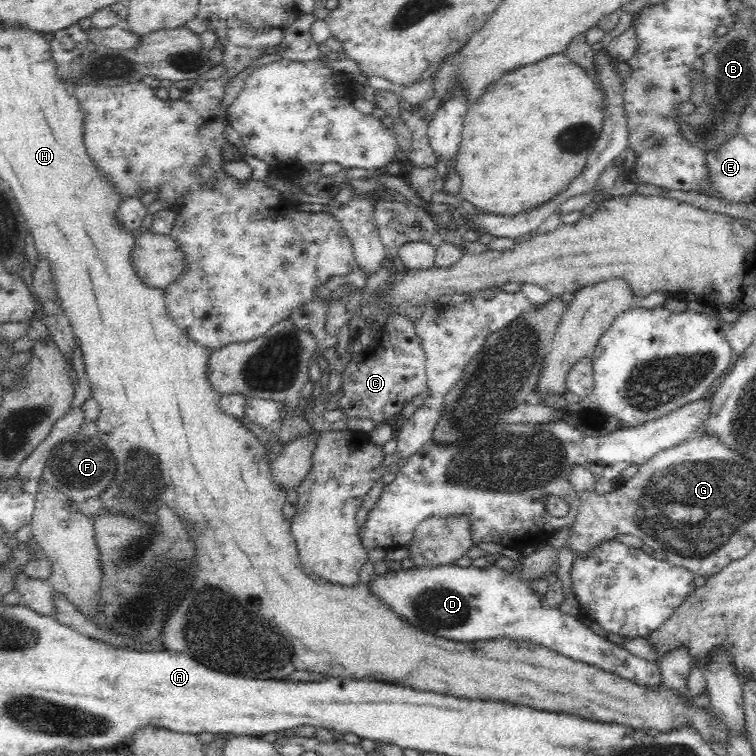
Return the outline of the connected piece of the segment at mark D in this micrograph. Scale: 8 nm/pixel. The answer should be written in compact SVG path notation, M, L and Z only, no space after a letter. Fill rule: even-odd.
M446 563L437 567L420 568L415 566L411 569L402 568L393 572L388 570L382 576L375 574L369 582L369 589L378 600L382 601L382 604L398 614L402 620L434 636L465 643L504 637L514 640L530 639L561 655L590 664L605 672L623 676L626 680L636 682L640 686L658 688L658 684L663 684L656 660L648 662L624 649L622 644L617 645L594 633L590 627L584 624L581 616L565 614L560 609L545 605L544 600L540 600L540 595L530 588L530 584L518 579L514 573L510 574L508 571L498 568L495 563L488 568L476 568L473 564L460 567L454 563Z

